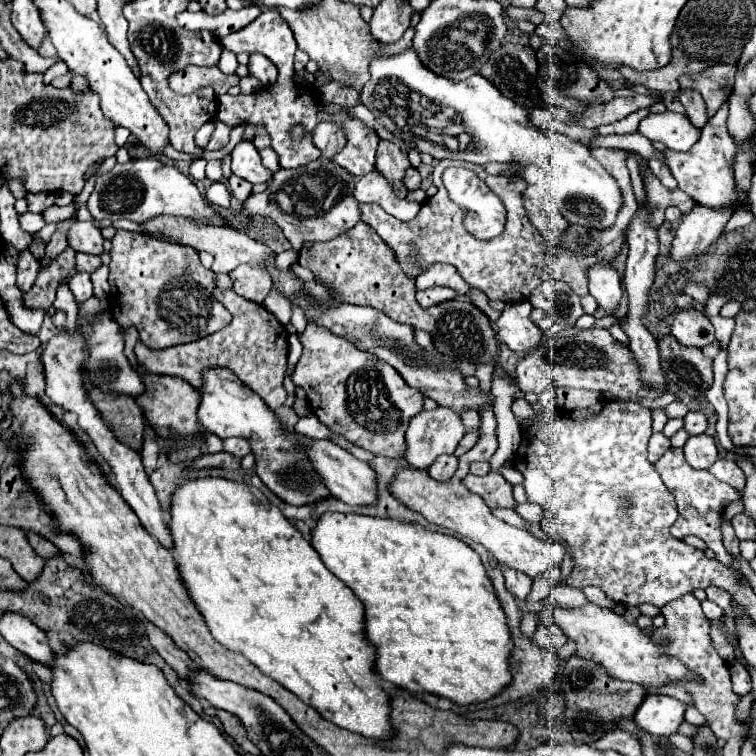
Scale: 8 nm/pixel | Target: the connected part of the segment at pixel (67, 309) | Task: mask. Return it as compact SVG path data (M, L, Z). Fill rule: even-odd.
M61 284L61 286L59 286L57 300L55 300L53 308L65 312L65 316L67 316L65 332L67 332L69 336L73 336L73 334L75 334L75 328L77 328L77 304L75 304L73 294L71 294L71 290L67 288L67 284Z

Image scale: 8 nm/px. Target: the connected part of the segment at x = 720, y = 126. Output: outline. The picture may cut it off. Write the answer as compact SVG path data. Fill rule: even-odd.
M727 104L721 106L721 110L707 122L707 126L701 130L701 138L687 150L687 152L675 152L665 148L665 164L673 178L677 180L679 188L689 194L697 204L709 206L709 208L721 208L729 206L737 200L743 200L747 204L745 196L739 194L735 180L733 180L733 166L731 160L735 156L735 144L733 138L727 132L725 126L725 108Z

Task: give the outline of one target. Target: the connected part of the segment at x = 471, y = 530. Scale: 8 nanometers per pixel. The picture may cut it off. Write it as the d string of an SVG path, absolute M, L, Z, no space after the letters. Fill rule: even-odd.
M458 464L458 468L456 470L456 474L454 474L454 476L453 476L453 480L449 480L449 482L445 482L445 484L441 484L441 482L437 482L437 480L433 480L433 478L431 478L431 476L429 476L429 474L427 474L427 472L423 472L423 470L415 470L415 468L407 468L407 470L399 470L399 472L397 472L397 476L395 476L395 480L393 480L393 484L391 484L391 492L393 492L393 496L395 496L395 498L397 498L397 500L399 500L399 502L403 502L403 504L405 504L405 506L407 506L407 508L411 508L411 510L413 510L413 512L417 512L417 514L421 514L421 516L423 516L423 518L425 518L425 520L427 520L427 522L431 522L431 524L437 524L437 526L441 526L441 528L447 528L447 530L453 530L453 532L459 532L459 534L461 534L461 536L467 536L467 538L471 538L471 540L475 540L475 542L479 542L479 544L481 544L481 546L485 546L485 548L487 548L487 550L489 550L489 552L491 552L491 554L493 554L493 556L495 556L495 558L497 558L497 560L499 560L499 562L503 562L503 564L505 564L505 566L509 566L509 568L513 568L513 570L519 570L519 572L523 572L523 574L527 574L527 576L529 576L529 578L537 578L537 576L541 576L541 574L543 574L543 572L549 572L549 570L551 570L551 568L555 568L555 566L561 566L561 564L563 564L563 558L565 558L565 550L563 550L563 546L561 546L561 544L559 544L559 542L551 542L551 540L541 540L541 538L535 538L535 536L533 536L533 534L529 534L529 532L527 532L527 530L523 530L523 528L515 528L515 526L509 526L509 524L505 524L505 522L503 522L503 520L499 520L499 518L495 518L495 516L493 516L493 514L491 514L491 510L489 510L489 506L487 506L487 504L485 504L485 502L483 502L483 500L481 500L481 498L479 498L479 496L477 496L477 494L473 494L473 492L469 492L469 490L467 490L467 488L465 488L465 486L463 486L461 479L463 479L468 473L469 473L469 466L467 466L467 470L459 470L459 464Z

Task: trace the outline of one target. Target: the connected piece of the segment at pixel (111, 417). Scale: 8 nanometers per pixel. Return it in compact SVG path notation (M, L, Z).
M89 388L89 400L101 414L101 418L109 424L115 438L131 446L133 450L139 450L143 446L143 410L137 406L137 402L129 396L105 396L103 392L97 392L97 388Z

